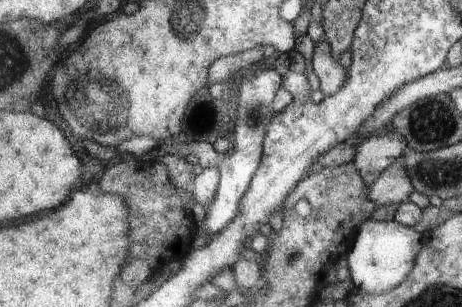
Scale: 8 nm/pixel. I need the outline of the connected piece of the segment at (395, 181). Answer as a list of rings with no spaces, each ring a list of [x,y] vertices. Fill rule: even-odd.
[[[399,159],[379,176],[375,184],[370,186],[369,198],[377,204],[377,207],[387,204],[400,205],[410,200],[411,193],[416,188],[403,164],[405,162]]]

